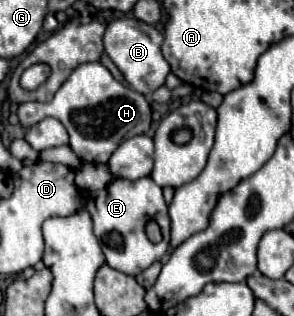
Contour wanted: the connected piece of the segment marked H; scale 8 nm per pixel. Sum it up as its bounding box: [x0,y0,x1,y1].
[16,63,152,163]

